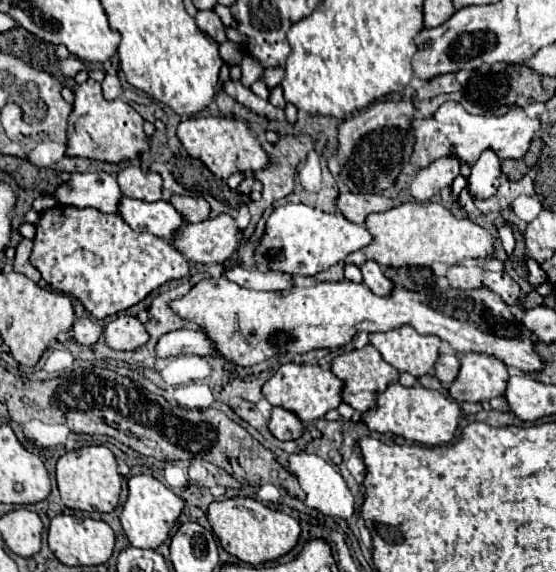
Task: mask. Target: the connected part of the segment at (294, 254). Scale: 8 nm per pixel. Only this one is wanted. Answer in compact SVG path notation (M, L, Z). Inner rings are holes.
M283 204L271 212L263 238L253 254L255 266L261 270L287 272L291 276L313 276L345 260L347 254L361 250L371 242L371 234L363 224L353 224L341 214L327 214L307 204Z

